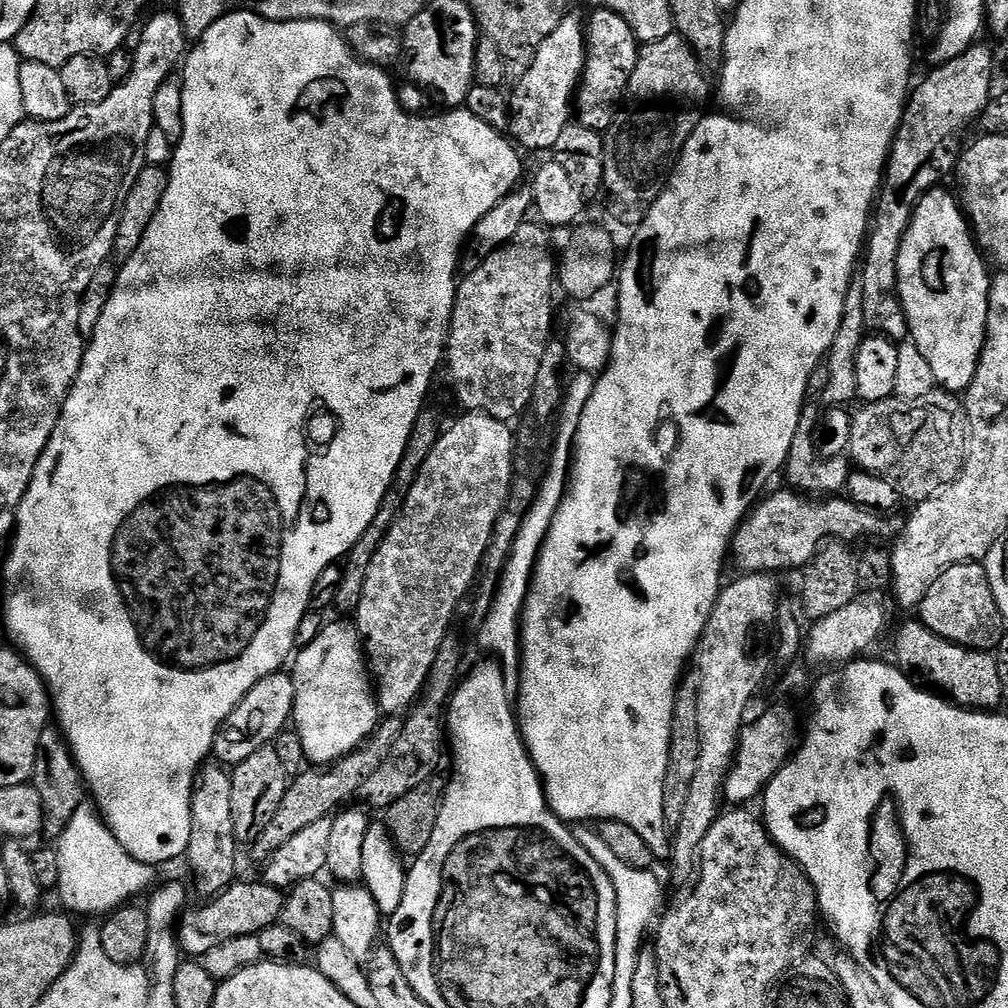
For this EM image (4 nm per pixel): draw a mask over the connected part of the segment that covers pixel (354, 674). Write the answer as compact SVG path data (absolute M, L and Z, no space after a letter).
M344 620L325 623L318 638L295 653L290 675L294 682L291 723L313 765L327 766L349 756L376 731L382 713L376 702L364 642L355 623L347 624Z

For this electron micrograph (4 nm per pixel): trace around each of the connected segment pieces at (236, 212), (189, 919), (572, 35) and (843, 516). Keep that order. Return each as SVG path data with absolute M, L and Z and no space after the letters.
M237 10L227 12L222 18L215 20L193 44L196 45L193 48L191 45L182 64L184 133L174 146L168 168L166 194L162 198L158 214L154 214L142 238L142 246L134 250L129 260L123 261L122 267L116 273L116 285L112 288L110 302L106 302L106 310L102 310L102 318L98 318L98 326L94 326L94 334L87 341L84 361L76 381L72 383L72 389L58 418L58 426L42 458L38 458L34 478L30 478L30 486L16 511L16 527L11 537L12 553L4 564L4 620L8 623L9 634L12 635L11 643L34 665L48 687L55 719L60 719L58 727L72 748L76 765L90 785L91 795L92 792L96 795L94 803L100 809L100 815L108 823L114 838L118 838L118 842L122 842L124 849L134 858L138 858L138 862L157 866L163 866L167 860L176 860L179 856L181 859L188 851L192 791L196 788L198 769L213 755L212 743L216 741L224 719L236 709L242 698L246 698L246 694L250 694L250 690L259 680L281 671L289 663L296 648L296 631L302 618L310 610L312 591L318 578L326 569L343 561L354 542L358 542L358 538L366 534L366 526L374 522L374 514L378 514L378 506L386 490L392 485L398 462L402 462L410 430L425 407L424 399L432 388L432 379L439 368L441 371L442 361L446 356L448 328L452 324L462 249L467 245L468 237L472 235L474 226L478 226L481 218L490 214L490 210L494 210L494 206L498 206L502 198L515 192L521 183L521 153L507 135L490 130L486 122L474 118L474 114L467 110L444 110L441 111L441 116L411 116L400 105L396 88L388 77L389 73L377 64L368 64L361 60L348 47L347 39L337 25L314 20L267 20L256 12Z
M233 882L225 892L209 899L205 908L189 907L178 921L178 944L192 958L203 958L214 946L222 946L230 938L257 936L266 926L279 921L284 909L285 893L263 882L240 884Z
M564 15L554 34L550 34L546 42L536 48L536 57L534 62L530 62L530 70L526 70L526 74L515 81L513 88L516 89L510 92L508 132L521 149L529 148L532 152L547 153L554 142L558 142L562 130L573 123L574 108L570 101L584 66L586 20L583 15L572 15Z
M795 490L776 492L773 496L765 495L745 516L736 533L732 535L730 545L730 564L740 574L749 572L763 572L776 574L779 568L803 569L820 551L822 545L828 541L853 542L863 536L880 536L887 530L888 524L883 515L869 509L861 508L847 498L809 498Z

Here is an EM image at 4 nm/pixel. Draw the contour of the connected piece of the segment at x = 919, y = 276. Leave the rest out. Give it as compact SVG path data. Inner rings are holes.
M944 186L931 188L916 203L912 221L900 243L896 259L896 287L900 289L900 301L908 319L911 343L922 350L926 362L930 362L930 371L933 372L937 385L945 392L963 393L978 370L986 334L990 283L990 271L988 272L987 267L989 265L973 237L968 218L957 197L953 193L951 196Z

